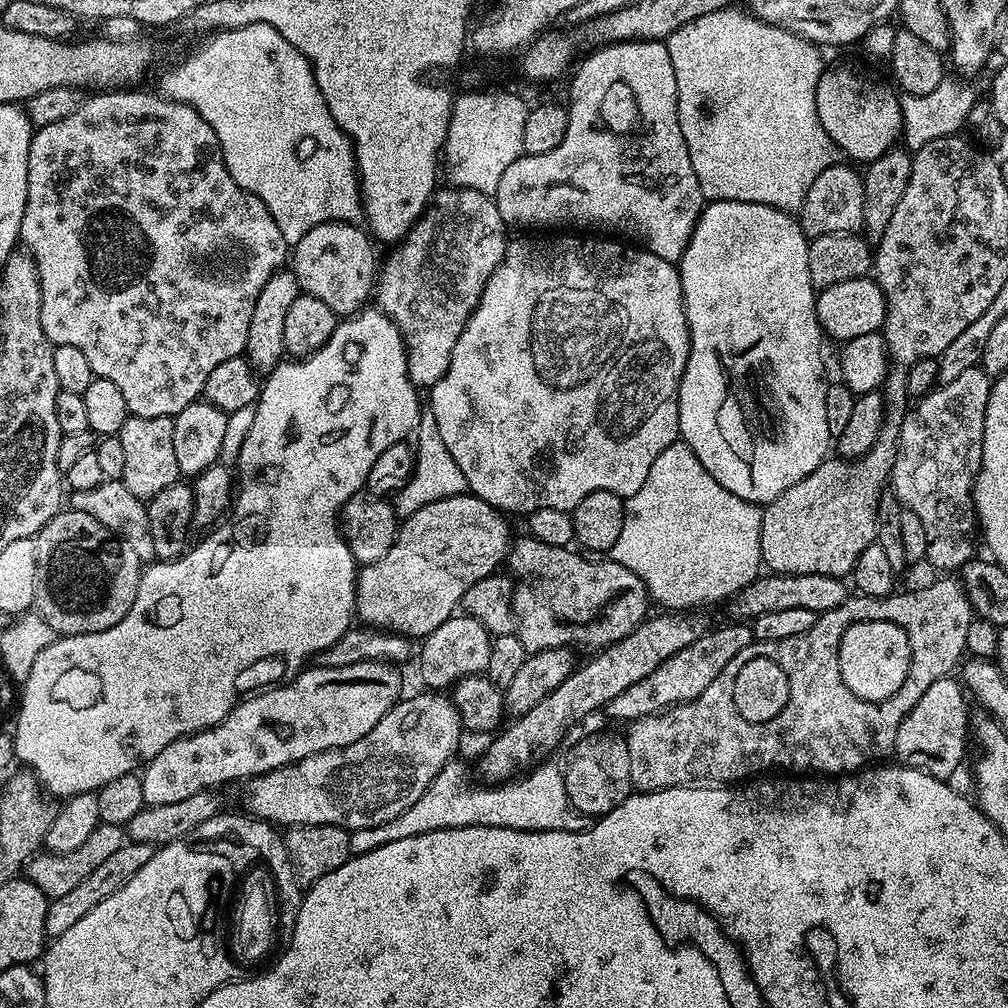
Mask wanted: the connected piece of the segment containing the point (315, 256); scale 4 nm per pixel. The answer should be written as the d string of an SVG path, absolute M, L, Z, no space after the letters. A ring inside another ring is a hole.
M352 222L314 226L294 245L290 256L290 270L301 289L307 295L326 302L326 306L330 306L330 310L334 310L340 318L354 316L365 307L369 303L368 295L371 292L373 295L378 280L378 260L376 264L373 241L363 227L356 227L360 226Z

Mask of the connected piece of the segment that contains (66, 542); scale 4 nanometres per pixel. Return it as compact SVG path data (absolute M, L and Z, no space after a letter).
M61 510L56 513L42 530L34 537L38 558L38 582L36 583L35 611L50 622L50 626L60 636L81 636L94 634L122 622L134 606L134 598L138 594L142 562L134 550L121 538L115 536L98 518L90 518L90 514L75 510Z

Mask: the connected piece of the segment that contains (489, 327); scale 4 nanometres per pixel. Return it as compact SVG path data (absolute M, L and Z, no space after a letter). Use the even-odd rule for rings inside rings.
M528 234L521 236L524 236L521 240L507 241L504 261L494 270L490 282L486 282L486 290L482 290L482 298L466 322L458 346L454 346L446 374L430 390L430 410L442 441L465 475L467 491L505 514L531 514L539 508L571 512L586 494L598 490L613 492L621 498L633 496L642 482L646 482L654 458L658 458L666 446L677 443L680 434L678 390L692 343L679 267L639 246L629 246L619 239L601 238L596 234L544 234L541 240L531 240Z

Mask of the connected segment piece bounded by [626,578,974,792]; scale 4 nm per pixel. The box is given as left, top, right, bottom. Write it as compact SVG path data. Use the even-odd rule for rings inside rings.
M940 578L944 580L936 580L933 584L928 584L925 588L920 588L917 592L900 592L890 596L862 596L859 594L853 595L851 598L844 600L842 606L838 606L829 612L819 613L814 622L814 626L810 626L810 630L805 636L795 636L794 638L782 638L781 640L765 640L763 642L753 642L746 646L746 650L742 650L742 654L734 654L734 658L728 665L726 670L722 670L722 674L718 674L718 678L714 678L714 682L710 682L710 686L706 686L706 690L702 690L702 694L698 694L698 698L694 698L685 704L676 704L672 708L667 708L665 712L655 712L652 716L647 716L641 720L633 720L627 725L626 739L628 741L628 749L630 750L630 774L632 775L633 789L642 792L657 792L658 790L666 790L667 788L687 788L689 786L736 786L741 782L747 781L749 778L759 777L761 774L768 774L771 768L781 768L781 773L784 774L827 774L829 777L835 778L845 774L855 774L869 766L875 765L883 756L891 757L896 747L896 735L898 734L898 726L906 718L906 714L916 705L918 698L922 698L922 694L926 694L926 690L930 690L930 686L934 686L934 682L945 679L949 675L948 672L952 667L959 665L966 656L966 633L970 630L970 622L974 619L972 603L969 602L968 596L964 593L964 586L956 578ZM863 620L877 620L878 622L892 622L896 626L904 628L909 636L910 654L912 661L910 668L907 671L905 679L897 685L894 694L888 695L885 701L866 701L863 698L858 698L854 694L854 690L849 689L849 685L845 683L841 673L841 659L839 658L839 643L845 637L846 628L852 623L862 622ZM768 656L772 660L777 660L780 663L780 668L784 671L784 680L788 683L788 701L784 704L784 709L777 716L769 718L765 724L755 724L752 720L747 720L744 716L753 716L754 719L760 720L768 712L768 704L764 700L760 700L755 704L752 700L744 700L744 672L748 672L751 668L756 668L752 672L752 676L756 680L760 680L764 676L764 672L760 668L764 668L768 664Z

